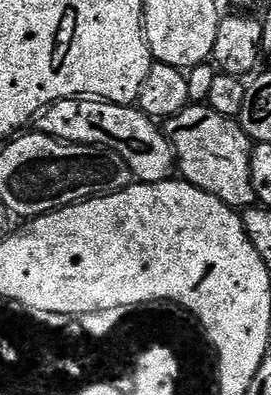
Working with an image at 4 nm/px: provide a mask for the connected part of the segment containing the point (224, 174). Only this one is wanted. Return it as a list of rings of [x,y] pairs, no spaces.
[[[191,103],[175,117],[165,118],[164,132],[174,149],[177,172],[185,180],[239,211],[255,204],[250,166],[252,142],[235,118],[220,115],[209,104]]]

